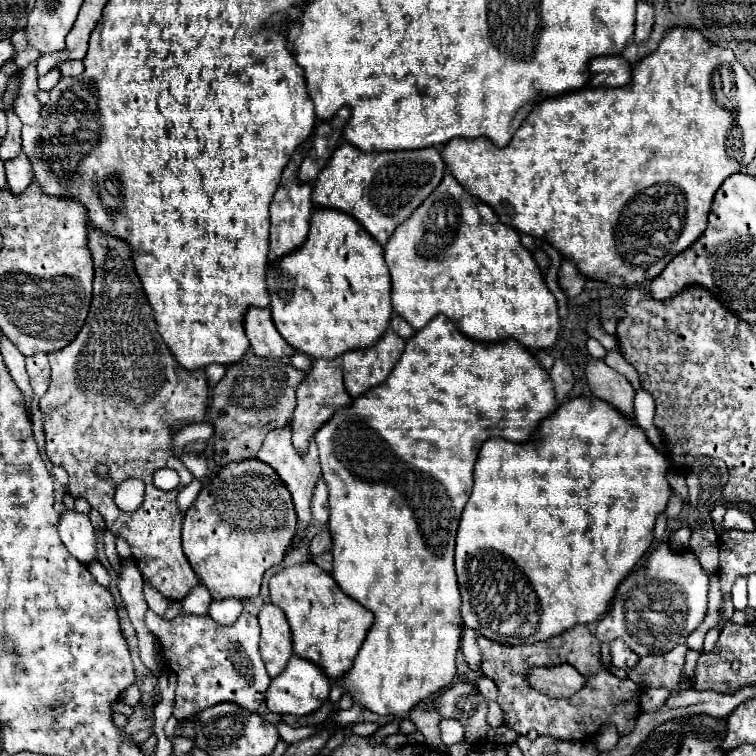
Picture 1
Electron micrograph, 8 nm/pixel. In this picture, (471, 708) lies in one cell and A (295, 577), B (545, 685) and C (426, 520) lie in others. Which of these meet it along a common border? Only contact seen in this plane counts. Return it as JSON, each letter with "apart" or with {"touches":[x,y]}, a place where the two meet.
{"A":"apart","B":"apart","C":{"touches":[440,691]}}

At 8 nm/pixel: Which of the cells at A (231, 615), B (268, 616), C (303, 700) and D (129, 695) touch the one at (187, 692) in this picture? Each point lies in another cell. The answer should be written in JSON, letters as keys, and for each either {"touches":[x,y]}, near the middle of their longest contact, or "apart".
{"A":{"touches":[224,624]},"B":{"touches":[259,648]},"C":{"touches":[267,689]},"D":"apart"}

